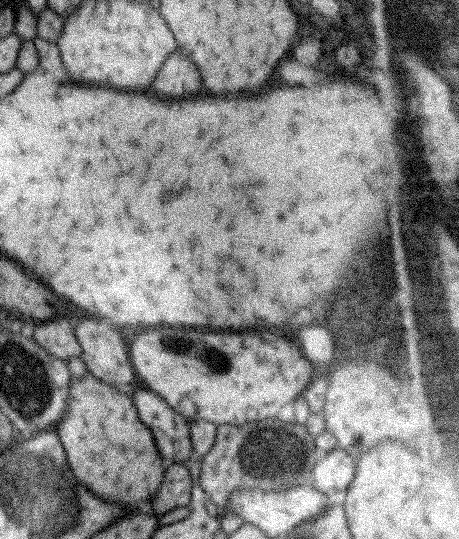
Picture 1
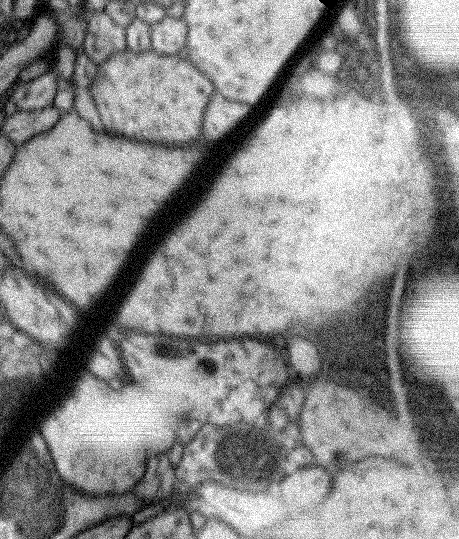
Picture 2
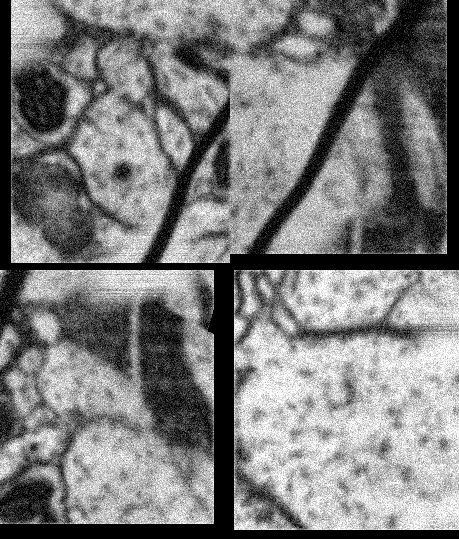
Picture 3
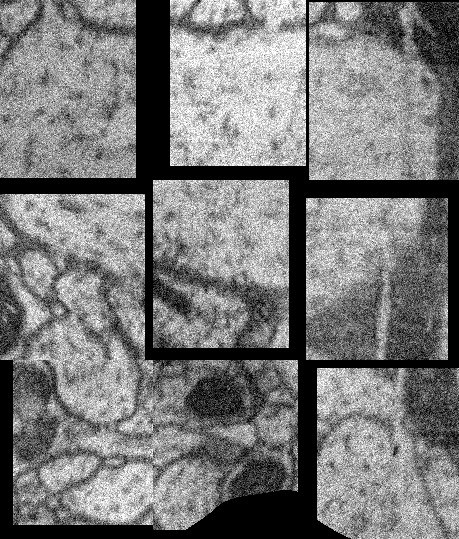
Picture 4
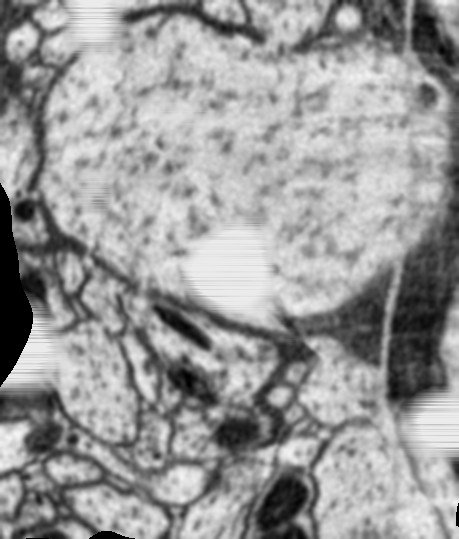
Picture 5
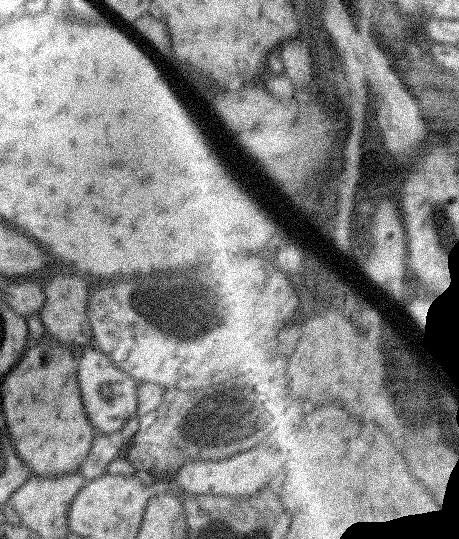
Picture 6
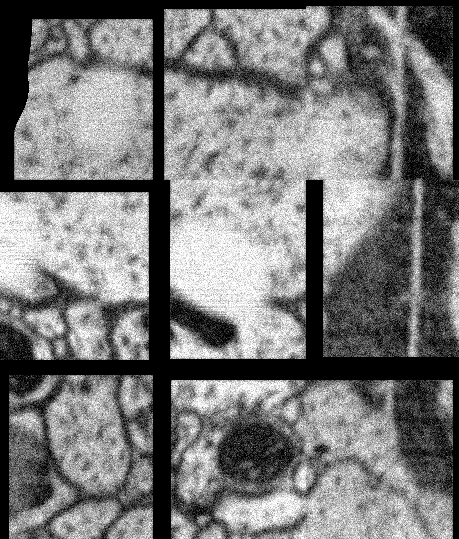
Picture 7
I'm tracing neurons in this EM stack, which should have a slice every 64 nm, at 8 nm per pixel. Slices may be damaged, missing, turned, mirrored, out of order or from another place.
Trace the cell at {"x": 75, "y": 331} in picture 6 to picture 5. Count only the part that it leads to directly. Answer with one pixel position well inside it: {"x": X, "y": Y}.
{"x": 100, "y": 295}

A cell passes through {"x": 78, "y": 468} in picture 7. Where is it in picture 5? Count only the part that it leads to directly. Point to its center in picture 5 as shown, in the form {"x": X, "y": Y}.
{"x": 89, "y": 372}

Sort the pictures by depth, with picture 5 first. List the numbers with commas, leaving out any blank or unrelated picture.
5, 4, 3, 2, 1, 7, 6

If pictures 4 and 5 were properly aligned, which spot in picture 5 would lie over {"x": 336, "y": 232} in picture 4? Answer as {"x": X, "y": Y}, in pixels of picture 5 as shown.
{"x": 361, "y": 212}

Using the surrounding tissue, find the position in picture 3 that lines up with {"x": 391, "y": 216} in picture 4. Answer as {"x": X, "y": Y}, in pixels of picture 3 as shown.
{"x": 359, "y": 198}

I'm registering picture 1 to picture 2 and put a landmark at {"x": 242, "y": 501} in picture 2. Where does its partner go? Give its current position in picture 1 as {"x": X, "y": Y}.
{"x": 273, "y": 495}

